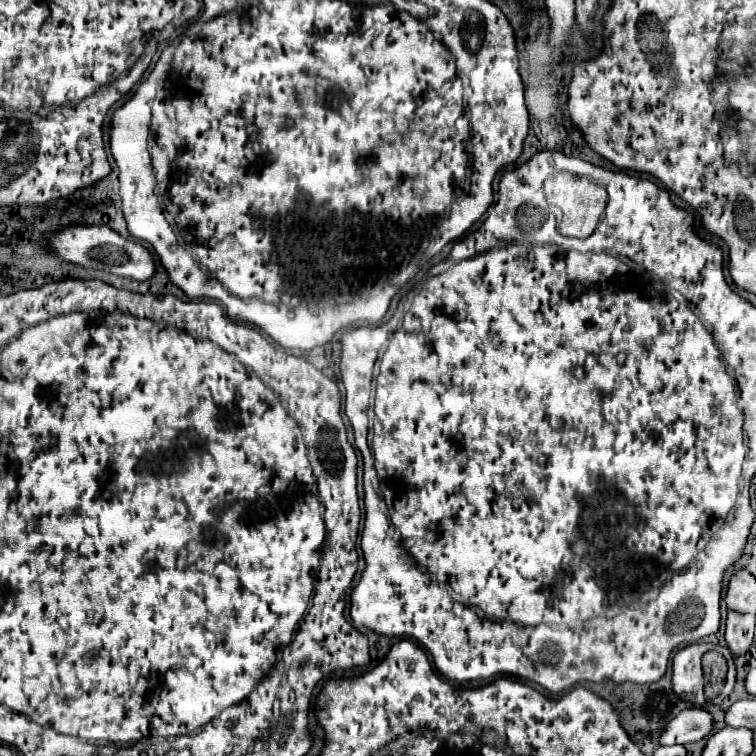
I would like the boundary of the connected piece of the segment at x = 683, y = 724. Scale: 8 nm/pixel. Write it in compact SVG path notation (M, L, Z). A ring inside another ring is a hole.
M688 707L672 717L658 735L660 745L686 745L710 735L712 715L704 707Z

